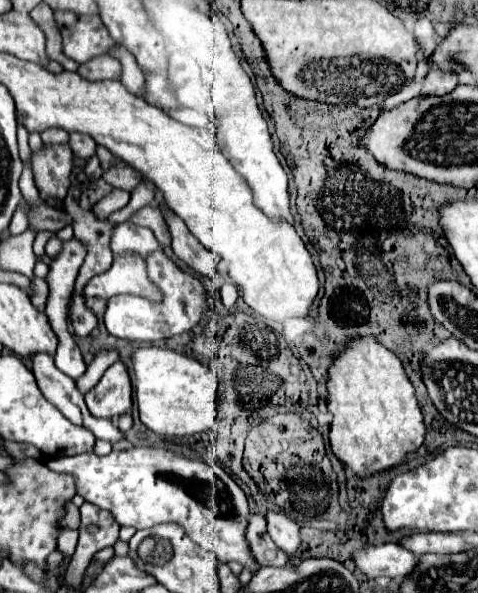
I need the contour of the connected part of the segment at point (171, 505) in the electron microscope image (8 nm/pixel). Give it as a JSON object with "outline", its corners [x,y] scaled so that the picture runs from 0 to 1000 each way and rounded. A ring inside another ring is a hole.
{"outline":[[[278,754],[262,761],[232,761],[215,771],[199,764],[169,764],[153,771],[98,774],[94,784],[107,794],[153,801],[161,835],[207,858],[228,862],[249,885],[308,892],[337,882],[370,882],[387,892],[404,916],[446,933],[454,946],[496,946],[525,966],[546,956],[533,946],[513,906],[521,875],[513,831],[467,794],[450,804],[441,784],[421,774],[395,774],[337,754]]]}

